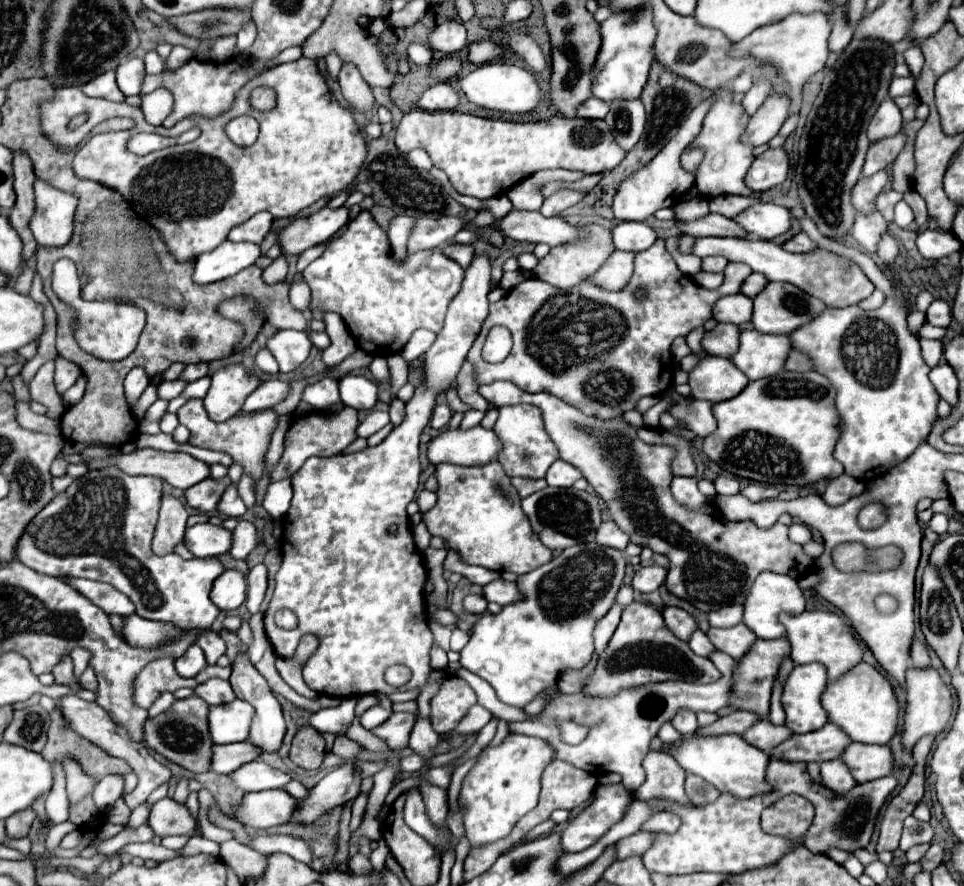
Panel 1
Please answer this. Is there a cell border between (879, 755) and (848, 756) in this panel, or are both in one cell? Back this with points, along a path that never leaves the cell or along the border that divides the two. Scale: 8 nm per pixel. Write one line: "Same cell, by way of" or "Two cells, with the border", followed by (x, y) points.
Same cell, by way of (852, 760)

